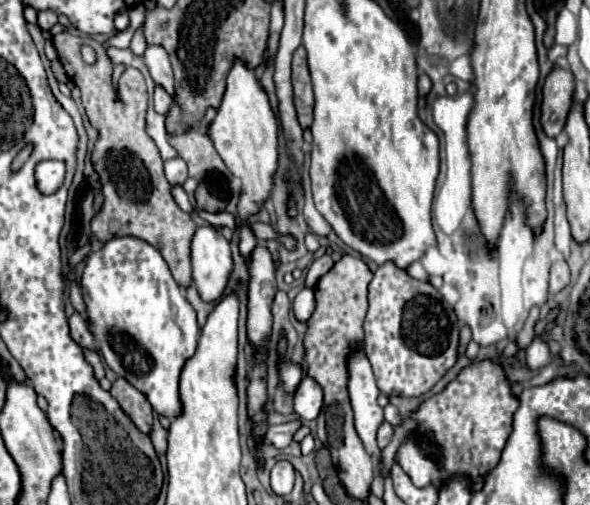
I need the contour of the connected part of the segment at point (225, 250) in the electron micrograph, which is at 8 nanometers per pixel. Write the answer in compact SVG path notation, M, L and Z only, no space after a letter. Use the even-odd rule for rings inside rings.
M212 225L198 227L192 239L192 275L202 301L218 301L234 269L230 243Z

